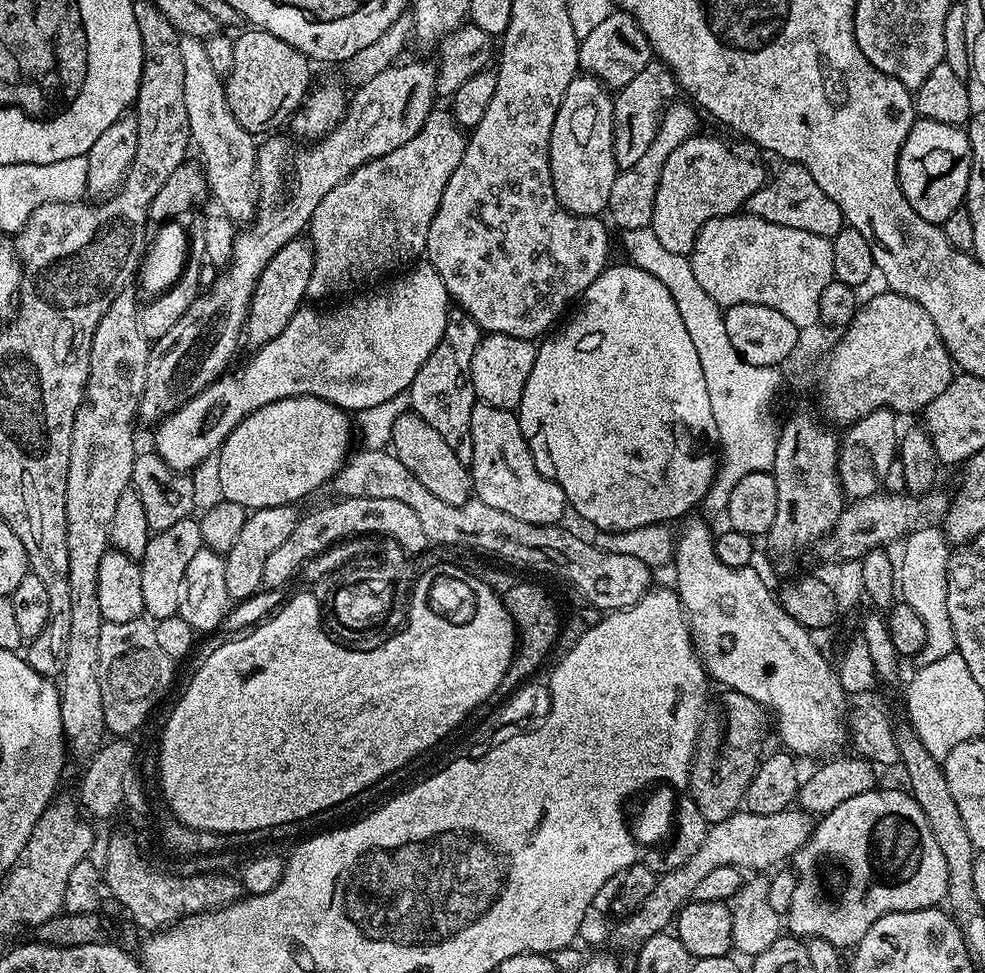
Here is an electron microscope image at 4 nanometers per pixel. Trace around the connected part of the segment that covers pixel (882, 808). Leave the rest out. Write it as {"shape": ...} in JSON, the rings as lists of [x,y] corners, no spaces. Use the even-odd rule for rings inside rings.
{"shape":[[[877,786],[871,788],[866,794],[846,798],[846,802],[842,802],[842,806],[825,812],[819,817],[818,823],[812,829],[812,838],[796,851],[795,856],[790,861],[796,878],[794,898],[790,898],[790,906],[786,913],[786,928],[791,935],[797,938],[822,938],[836,948],[852,950],[862,942],[862,938],[866,938],[866,930],[870,930],[870,926],[874,922],[878,922],[878,918],[882,918],[888,912],[926,910],[943,905],[947,901],[948,871],[946,870],[946,858],[943,857],[938,842],[934,842],[934,834],[930,834],[930,826],[926,822],[926,814],[922,810],[922,806],[918,806],[918,802],[912,796],[911,791],[903,791],[899,792],[896,788]]]}

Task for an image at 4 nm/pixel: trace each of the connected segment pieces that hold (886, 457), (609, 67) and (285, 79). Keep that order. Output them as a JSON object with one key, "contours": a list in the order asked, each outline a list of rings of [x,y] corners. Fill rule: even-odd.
{"contours":[[[[889,408],[874,410],[866,418],[847,425],[845,436],[840,440],[840,461],[836,469],[840,475],[840,486],[849,501],[875,496],[881,491],[881,484],[890,467],[890,462],[898,459],[897,413]]],[[[612,10],[609,15],[602,19],[598,26],[580,42],[580,72],[594,77],[609,90],[619,90],[630,82],[637,74],[642,74],[648,64],[653,63],[654,53],[646,34],[642,34],[642,26],[628,12]]],[[[253,27],[248,31],[252,32],[244,32],[240,37],[238,35],[235,37],[234,64],[223,81],[225,98],[228,100],[229,110],[233,112],[234,118],[238,120],[239,126],[244,127],[246,131],[253,134],[259,134],[259,132],[268,134],[279,129],[276,127],[283,120],[285,123],[292,113],[303,104],[304,97],[308,95],[310,85],[313,83],[313,81],[311,82],[312,72],[308,69],[310,60],[294,46],[282,42],[282,38],[270,34],[262,28]]]]}

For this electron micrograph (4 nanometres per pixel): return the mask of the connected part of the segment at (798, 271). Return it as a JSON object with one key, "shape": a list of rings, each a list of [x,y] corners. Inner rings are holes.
{"shape":[[[747,214],[719,216],[706,222],[690,259],[694,278],[716,304],[724,308],[746,302],[770,306],[770,310],[778,310],[801,330],[817,327],[818,298],[834,278],[831,240]]]}

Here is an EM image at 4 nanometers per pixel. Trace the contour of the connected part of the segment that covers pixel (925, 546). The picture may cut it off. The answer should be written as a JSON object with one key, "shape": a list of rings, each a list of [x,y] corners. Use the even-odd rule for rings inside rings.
{"shape":[[[931,524],[927,528],[909,533],[903,546],[902,560],[899,560],[897,569],[898,592],[903,603],[914,608],[926,628],[926,640],[916,662],[918,666],[929,665],[946,658],[956,649],[946,601],[948,561],[951,559],[950,542],[941,527]]]}

